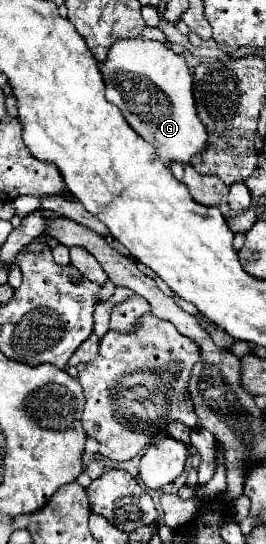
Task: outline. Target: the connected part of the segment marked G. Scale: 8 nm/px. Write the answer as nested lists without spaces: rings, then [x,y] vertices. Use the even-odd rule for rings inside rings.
[[[118,39],[108,53],[108,59],[102,65],[102,77],[106,83],[106,99],[122,111],[128,125],[150,145],[156,147],[158,157],[164,165],[170,163],[190,163],[196,155],[206,151],[208,147],[208,131],[204,123],[198,119],[194,107],[194,75],[182,55],[176,55],[168,45],[160,41],[144,41],[144,39]]]

